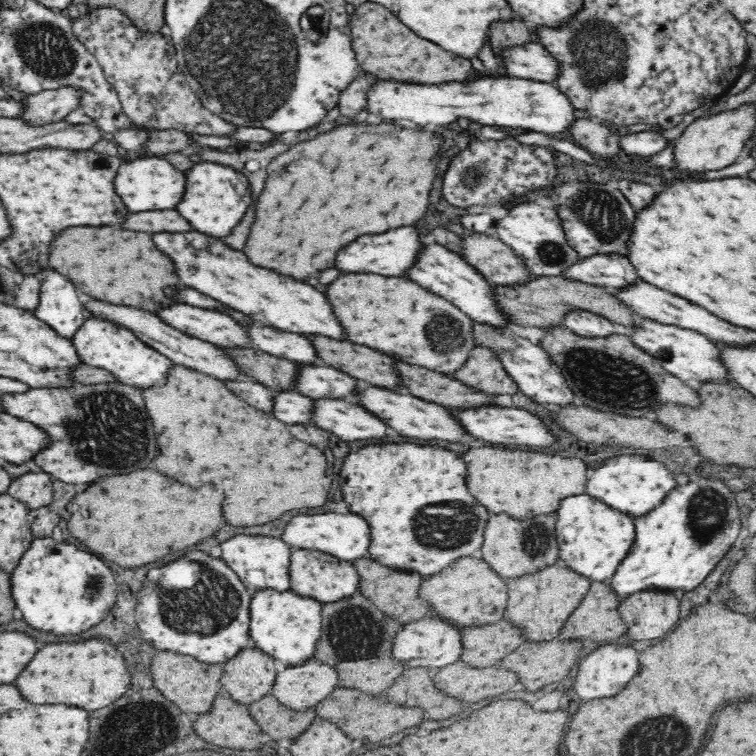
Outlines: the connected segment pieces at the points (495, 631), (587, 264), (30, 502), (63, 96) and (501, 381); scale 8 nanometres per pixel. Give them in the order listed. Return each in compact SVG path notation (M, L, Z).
M506 620L496 622L492 626L466 628L462 632L462 654L459 660L472 667L497 666L500 660L512 653L522 642L524 642L522 632L516 626L508 624Z
M616 255L583 258L578 264L572 264L563 276L610 290L626 288L640 280L636 266L628 258Z
M46 472L25 473L10 484L8 494L14 496L16 500L24 502L30 510L44 508L44 506L52 504L53 478L50 476Z
M74 85L43 90L24 97L24 119L35 125L53 123L64 119L79 108L84 91Z
M476 345L466 364L458 372L454 372L453 376L468 386L493 395L512 395L519 389L518 383L504 367L499 353L484 345Z

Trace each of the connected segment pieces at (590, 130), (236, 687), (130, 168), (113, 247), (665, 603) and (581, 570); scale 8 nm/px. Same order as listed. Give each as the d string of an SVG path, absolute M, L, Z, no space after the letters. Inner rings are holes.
M592 118L576 119L575 124L572 124L570 136L574 143L597 158L618 156L623 149L622 136Z
M244 648L222 665L220 682L236 702L250 704L272 690L274 660L258 648Z
M156 156L156 158L140 158L134 162L122 164L116 180L116 190L128 204L130 212L174 210L186 194L186 184L188 184L188 178L182 170L174 168L172 161L162 160L160 156Z
M68 228L64 230L64 236L56 238L50 266L74 280L76 288L84 294L110 304L150 310L152 314L172 304L180 304L178 292L186 288L178 278L176 262L156 248L152 234L128 228ZM166 288L170 288L174 296L168 296L164 292Z
M638 592L618 604L630 640L660 638L678 622L678 598L660 592Z
M588 494L560 500L560 508L556 510L556 542L560 548L560 560L572 572L596 582L610 578L616 572L620 560L626 556L632 540L634 524L624 512L608 508L608 504L602 504Z

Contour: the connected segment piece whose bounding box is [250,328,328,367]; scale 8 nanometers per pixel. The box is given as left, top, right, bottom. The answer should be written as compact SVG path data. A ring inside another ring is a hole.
M250 328L250 332L252 332L252 338L254 338L256 346L268 354L296 361L303 365L328 366L320 358L314 342L310 338L306 338L306 336L300 336L300 334L294 334L293 332L282 332L282 330L276 330L276 328Z

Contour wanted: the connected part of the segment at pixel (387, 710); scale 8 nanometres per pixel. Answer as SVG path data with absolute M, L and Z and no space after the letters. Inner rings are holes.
M336 688L326 700L322 700L316 706L316 712L318 712L318 716L328 718L334 724L338 724L338 728L344 734L348 734L350 739L360 738L360 740L368 740L370 743L384 740L404 728L416 726L422 720L420 708L402 708L402 706L386 702L386 698L365 695L356 690L348 690L348 688Z

